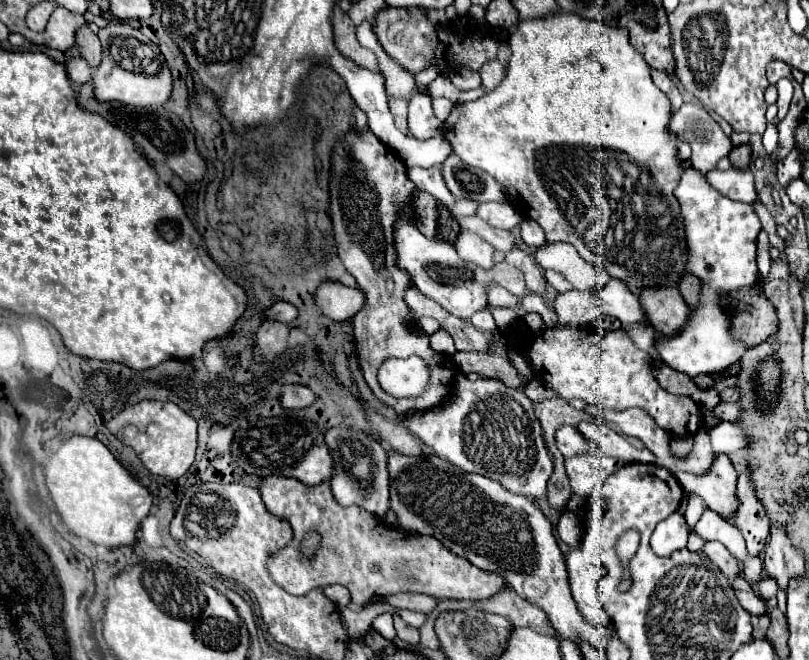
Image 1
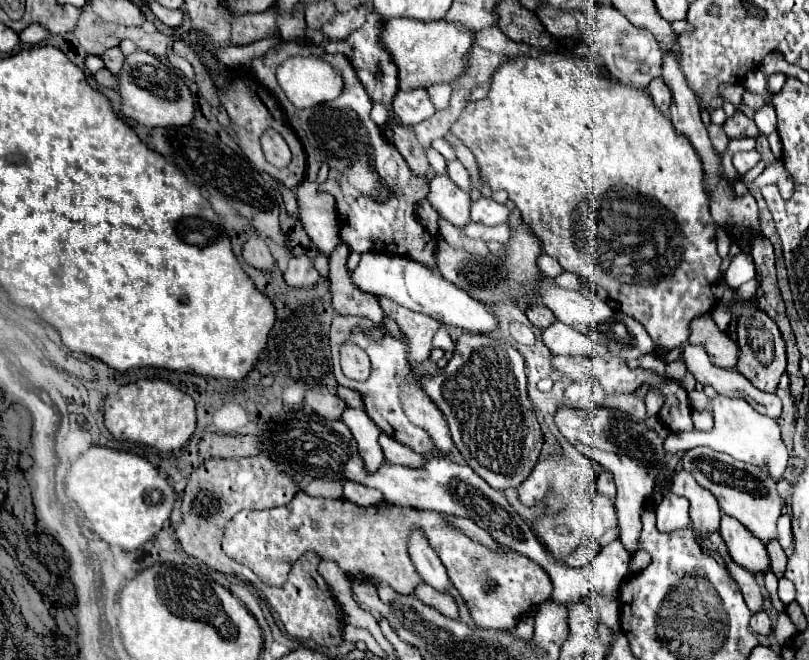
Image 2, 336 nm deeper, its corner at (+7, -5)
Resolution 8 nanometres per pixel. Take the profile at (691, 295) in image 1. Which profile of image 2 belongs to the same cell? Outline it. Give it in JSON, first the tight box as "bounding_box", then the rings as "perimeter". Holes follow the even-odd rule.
{"bounding_box":[712,283,786,393],"perimeter":[[[718,283],[712,287],[718,305],[728,305],[732,317],[738,321],[740,319],[740,329],[738,329],[738,347],[740,347],[740,357],[736,363],[736,371],[742,373],[748,381],[752,381],[758,389],[774,393],[778,379],[782,377],[782,373],[786,371],[786,343],[782,339],[782,333],[776,325],[774,319],[768,317],[766,311],[758,309],[754,305],[754,301],[732,301],[736,291],[730,289],[730,299],[726,299],[728,293],[728,285],[726,283]]]}

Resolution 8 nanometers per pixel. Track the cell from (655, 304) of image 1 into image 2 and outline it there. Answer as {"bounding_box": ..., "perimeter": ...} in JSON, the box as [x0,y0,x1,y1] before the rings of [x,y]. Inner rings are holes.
{"bounding_box":[690,313,738,369],"perimeter":[[[710,313],[698,315],[690,323],[690,343],[702,345],[716,367],[734,369],[738,359],[738,345],[724,331],[718,329]]]}

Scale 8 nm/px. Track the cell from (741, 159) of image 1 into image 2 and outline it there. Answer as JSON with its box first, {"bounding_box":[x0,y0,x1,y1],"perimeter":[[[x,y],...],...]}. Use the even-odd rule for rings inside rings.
{"bounding_box":[724,111,760,139],"perimeter":[[[736,111],[734,117],[726,119],[724,123],[724,131],[728,135],[728,139],[740,139],[740,137],[758,137],[760,131],[756,127],[754,121],[750,121],[744,113]]]}

